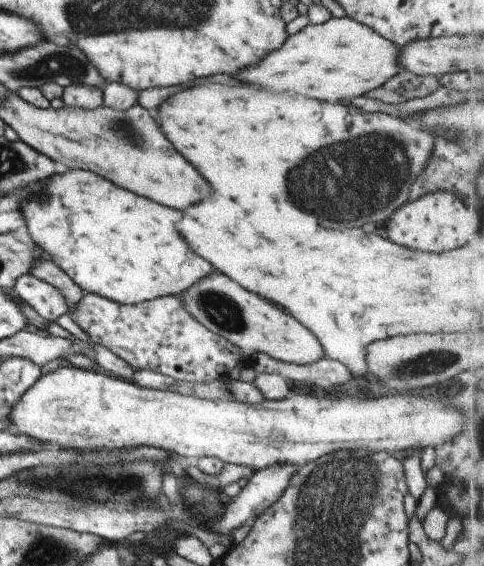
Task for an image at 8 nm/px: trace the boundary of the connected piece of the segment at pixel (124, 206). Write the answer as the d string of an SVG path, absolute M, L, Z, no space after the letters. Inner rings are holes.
M69 169L52 174L45 183L45 201L23 201L23 221L33 245L46 260L58 266L84 294L93 293L119 304L137 304L163 296L179 296L191 289L199 279L213 273L211 263L197 257L177 235L173 223L181 217L179 211L155 205L117 189L107 179L81 169Z

